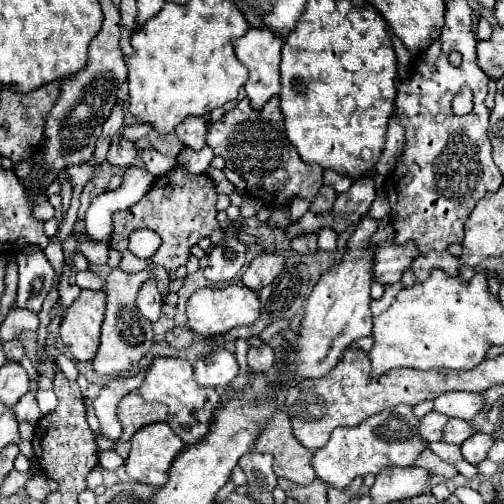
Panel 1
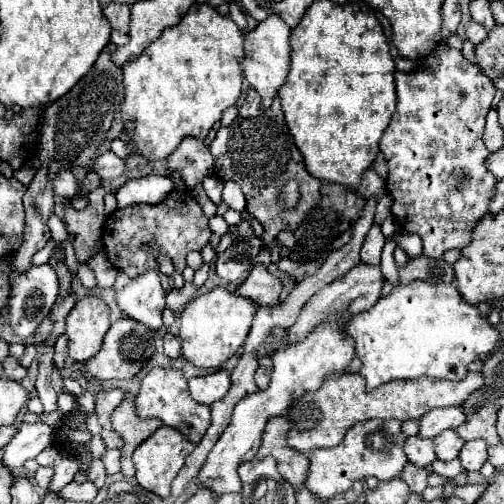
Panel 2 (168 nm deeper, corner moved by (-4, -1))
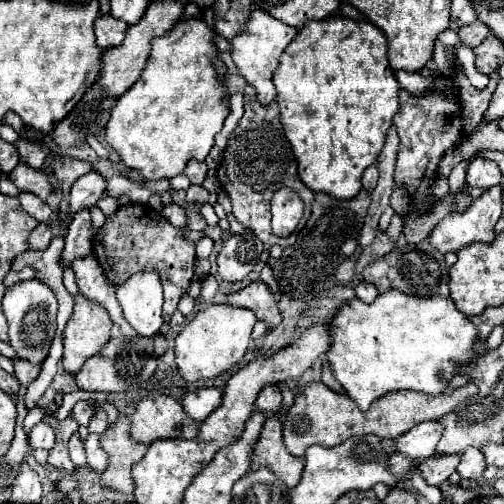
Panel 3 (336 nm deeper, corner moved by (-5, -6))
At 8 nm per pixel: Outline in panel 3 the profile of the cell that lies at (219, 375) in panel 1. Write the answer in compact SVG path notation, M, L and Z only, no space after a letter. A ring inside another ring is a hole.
M217 386L193 390L193 392L189 392L189 394L183 398L185 412L187 412L193 420L199 420L199 422L201 422L201 420L205 420L213 410L219 408L221 396L223 396L223 390L217 388Z

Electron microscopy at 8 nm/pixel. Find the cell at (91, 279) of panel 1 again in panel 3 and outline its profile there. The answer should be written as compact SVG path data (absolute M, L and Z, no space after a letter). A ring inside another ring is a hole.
M93 254L77 258L71 264L71 268L73 268L75 278L77 278L79 294L83 294L87 300L93 300L93 302L101 304L109 312L111 320L121 328L121 332L125 336L137 336L133 332L133 328L129 328L129 324L123 320L121 306L117 304L117 298L115 298L115 286L105 280L103 268L97 264Z

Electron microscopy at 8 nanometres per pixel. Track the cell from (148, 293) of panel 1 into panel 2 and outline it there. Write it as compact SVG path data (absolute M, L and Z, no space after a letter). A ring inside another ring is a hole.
M146 271L134 279L118 273L114 291L116 303L124 315L144 323L150 329L162 327L162 311L166 303L158 271Z

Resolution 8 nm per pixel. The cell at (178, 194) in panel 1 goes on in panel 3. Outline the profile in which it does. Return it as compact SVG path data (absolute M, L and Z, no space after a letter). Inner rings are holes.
M127 204L119 208L97 230L93 238L93 254L99 260L111 284L123 284L131 274L137 274L137 272L147 272L147 270L157 272L163 284L163 294L165 294L163 320L169 322L169 318L177 310L179 298L189 290L189 284L193 278L195 242L185 236L185 232L189 232L187 226L175 228L169 222L155 222L157 216L163 218L161 214L155 214L155 210L149 210L149 208L139 212L139 204Z

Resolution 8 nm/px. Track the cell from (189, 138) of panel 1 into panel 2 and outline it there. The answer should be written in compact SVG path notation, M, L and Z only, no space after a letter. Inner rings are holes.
M184 139L184 143L180 143L180 147L168 157L166 167L168 175L180 173L186 181L186 187L192 189L210 175L214 159L204 143L200 143L198 139Z

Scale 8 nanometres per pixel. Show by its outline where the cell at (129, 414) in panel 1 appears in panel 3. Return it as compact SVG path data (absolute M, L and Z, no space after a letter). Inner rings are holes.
M119 414L117 422L111 424L101 436L101 448L109 454L109 466L101 474L101 482L107 488L125 494L133 492L131 464L145 456L147 444L137 444L133 438L129 438L129 416Z

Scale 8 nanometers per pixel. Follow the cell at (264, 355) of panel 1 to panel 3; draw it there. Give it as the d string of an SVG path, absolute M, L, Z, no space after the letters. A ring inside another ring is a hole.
M271 384L271 386L265 386L261 392L259 392L259 396L257 396L257 402L255 402L255 406L261 410L261 412L275 412L279 406L281 406L281 392L279 392L279 388L275 386L275 384Z

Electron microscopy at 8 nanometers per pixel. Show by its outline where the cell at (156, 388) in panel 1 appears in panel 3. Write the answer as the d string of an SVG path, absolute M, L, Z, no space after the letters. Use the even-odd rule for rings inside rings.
M153 390L131 416L131 436L137 442L151 444L157 438L195 438L199 422L189 418L183 404L171 394Z

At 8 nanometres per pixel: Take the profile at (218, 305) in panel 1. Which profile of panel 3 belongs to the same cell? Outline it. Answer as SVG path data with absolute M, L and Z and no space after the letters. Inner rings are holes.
M211 304L205 310L199 310L175 338L175 362L179 366L179 374L187 382L195 382L201 378L215 378L239 364L249 348L255 322L257 318L253 312L233 308L229 304Z

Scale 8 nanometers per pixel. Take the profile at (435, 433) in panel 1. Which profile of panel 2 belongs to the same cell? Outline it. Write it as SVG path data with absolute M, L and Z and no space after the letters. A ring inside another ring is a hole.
M420 435L406 439L404 453L408 457L408 463L416 467L426 467L436 459L436 455L432 455L432 439L420 439Z

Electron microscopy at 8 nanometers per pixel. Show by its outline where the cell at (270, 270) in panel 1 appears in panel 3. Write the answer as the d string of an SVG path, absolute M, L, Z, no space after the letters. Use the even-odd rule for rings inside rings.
M255 280L249 286L245 286L243 290L229 294L229 304L253 310L257 320L267 322L269 328L273 328L281 322L281 312L279 312L277 300L269 292L267 284L263 284L261 280Z

